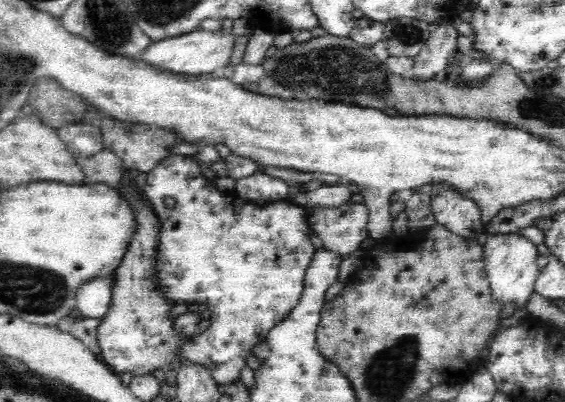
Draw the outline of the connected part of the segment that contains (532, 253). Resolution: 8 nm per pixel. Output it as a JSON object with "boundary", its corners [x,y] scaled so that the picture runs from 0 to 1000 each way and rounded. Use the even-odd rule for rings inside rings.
{"boundary":[[[867,580],[855,617],[858,677],[867,729],[883,759],[910,759],[913,769],[927,769],[935,744],[945,729],[945,709],[956,667],[949,647],[954,629],[949,609],[919,580],[876,585]]]}

